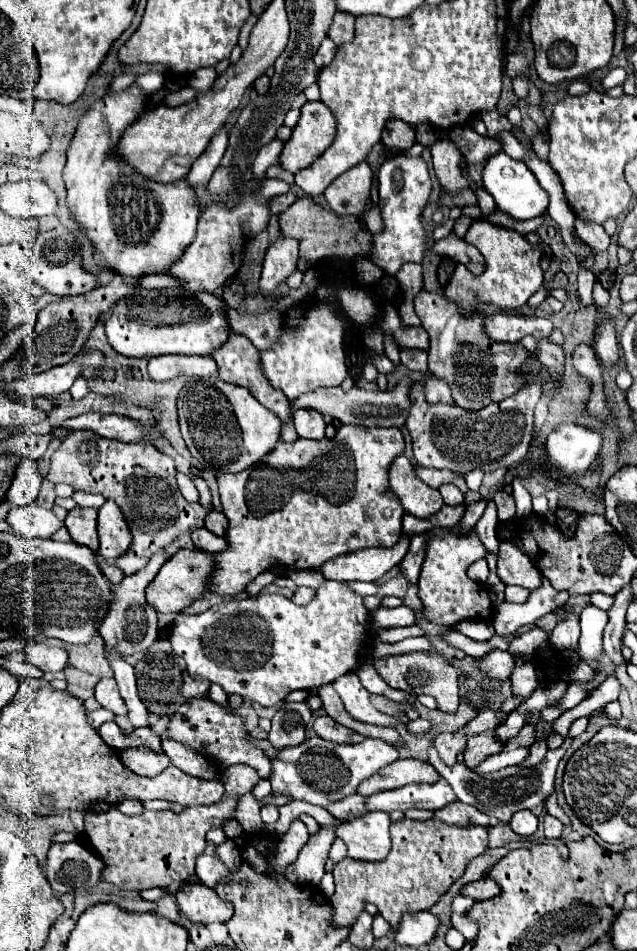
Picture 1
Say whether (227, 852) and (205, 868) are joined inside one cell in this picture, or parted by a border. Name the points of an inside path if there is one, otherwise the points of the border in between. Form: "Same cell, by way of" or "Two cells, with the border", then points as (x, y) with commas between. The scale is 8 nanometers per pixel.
Two cells, with the border (217, 845), (215, 853), (218, 855), (219, 861), (222, 861), (226, 865), (226, 868), (228, 868), (228, 870), (231, 871)

